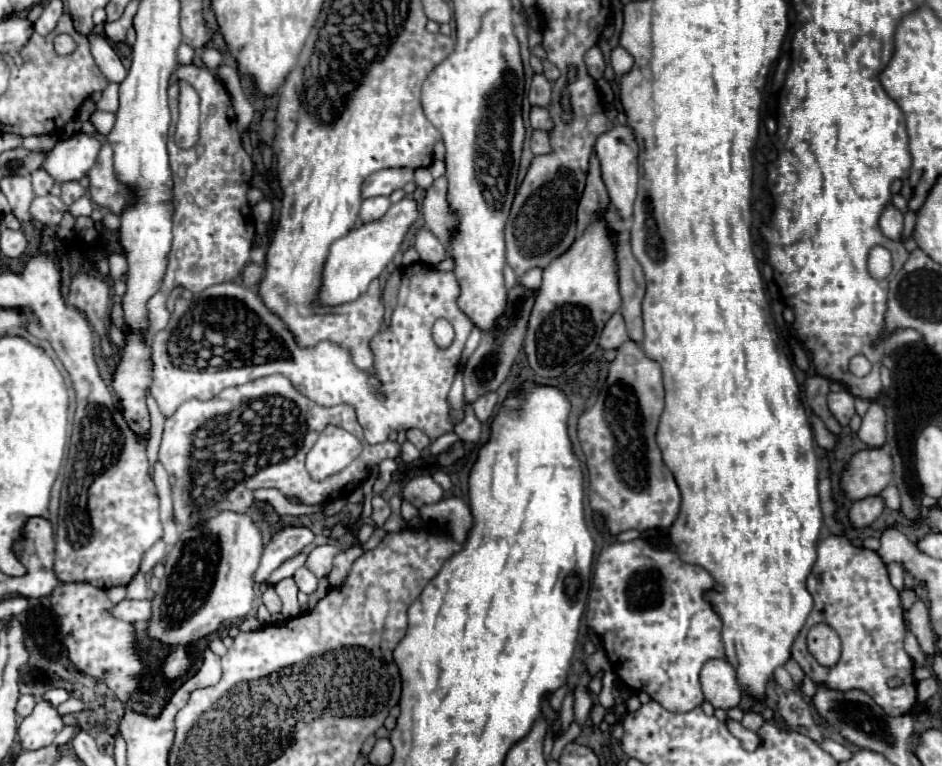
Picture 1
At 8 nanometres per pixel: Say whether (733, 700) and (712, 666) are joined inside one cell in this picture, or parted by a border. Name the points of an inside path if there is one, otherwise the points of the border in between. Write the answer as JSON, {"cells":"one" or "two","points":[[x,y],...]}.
{"cells":"one","points":[[728,688]]}

